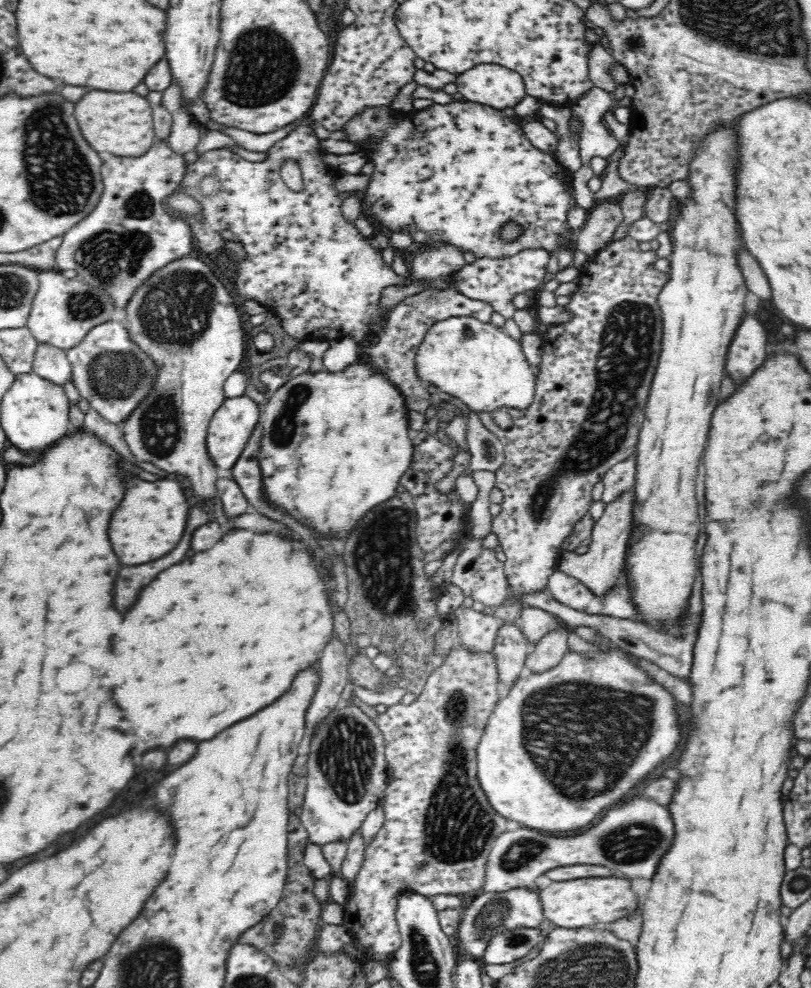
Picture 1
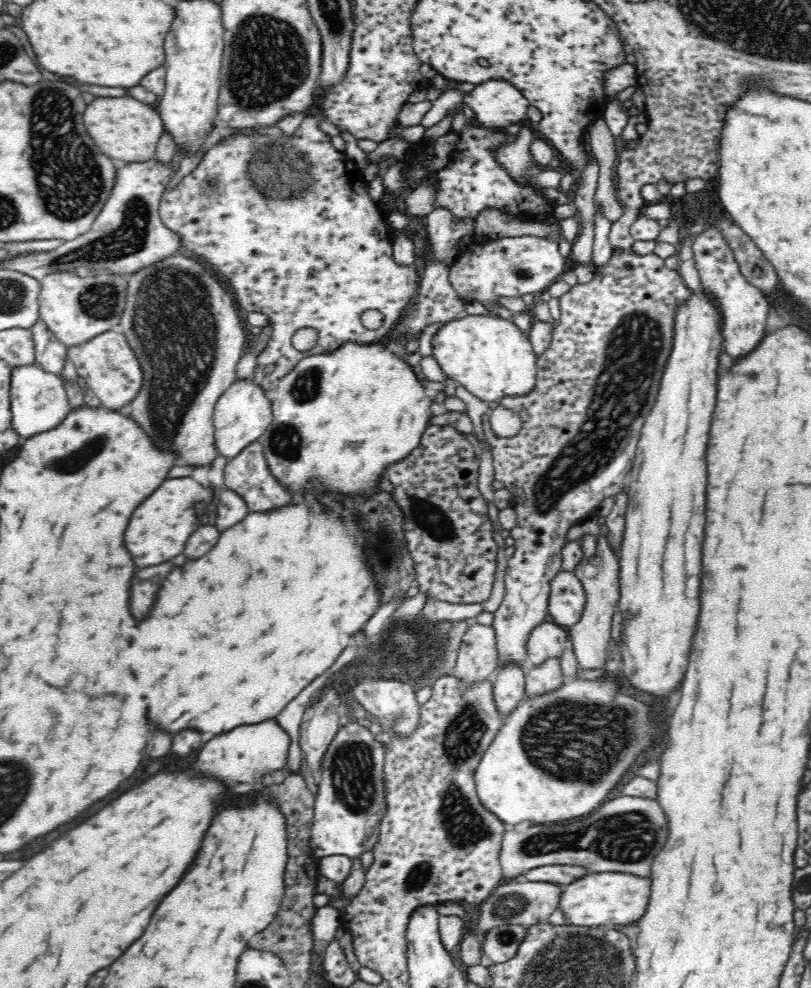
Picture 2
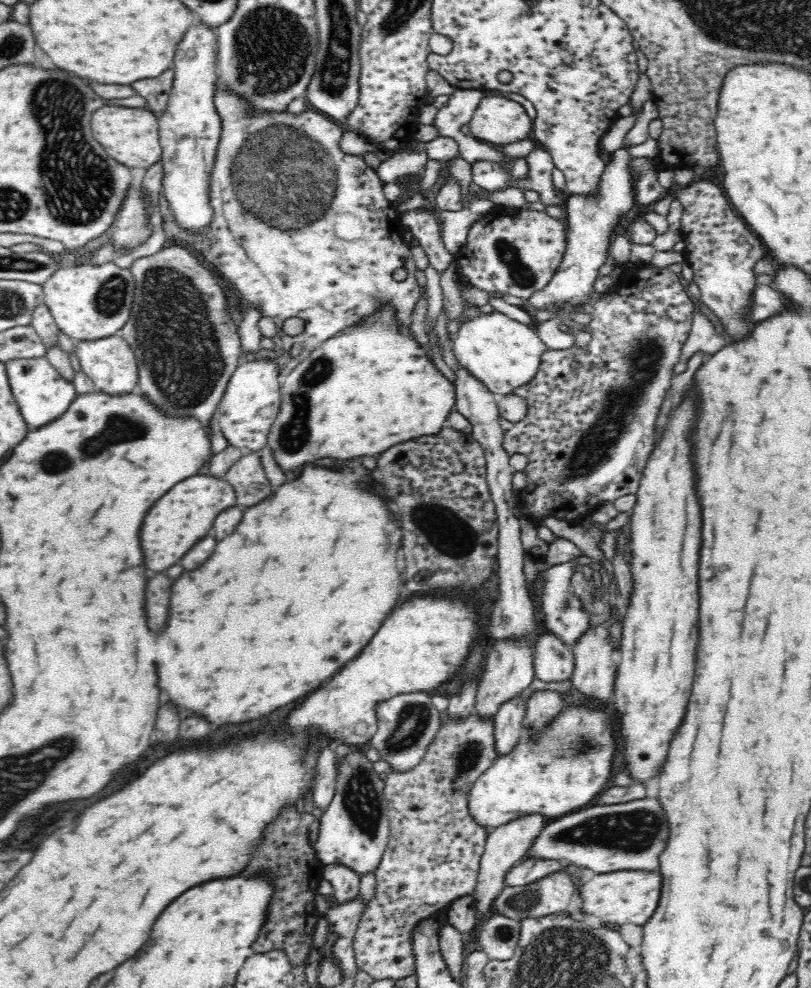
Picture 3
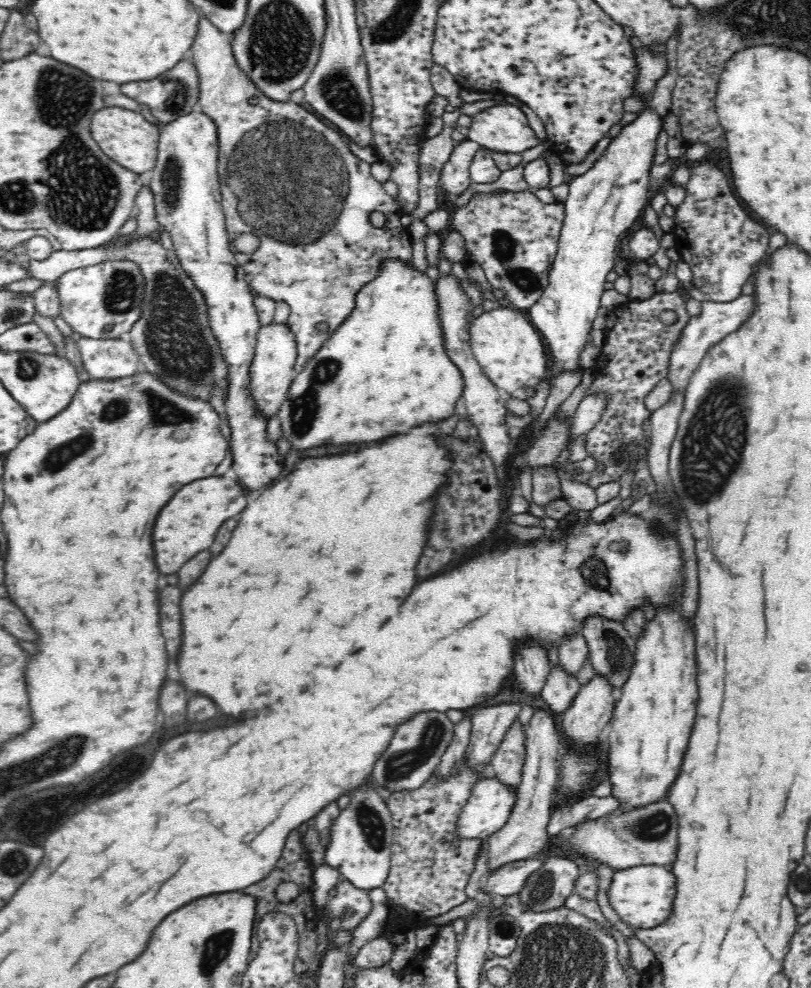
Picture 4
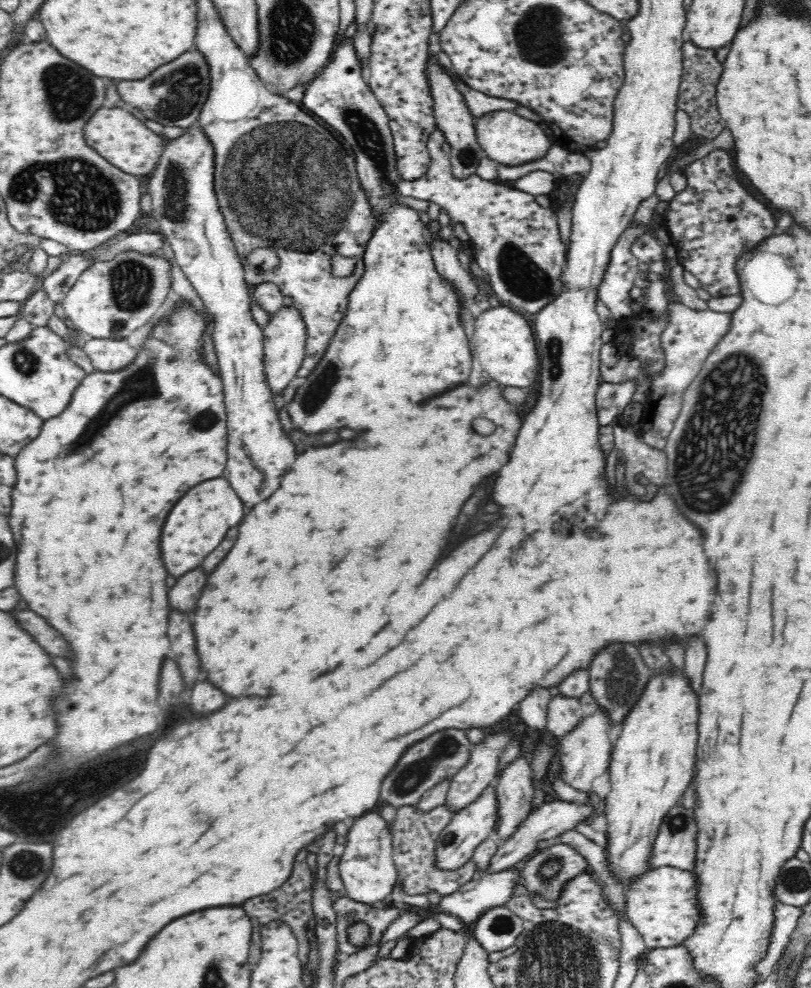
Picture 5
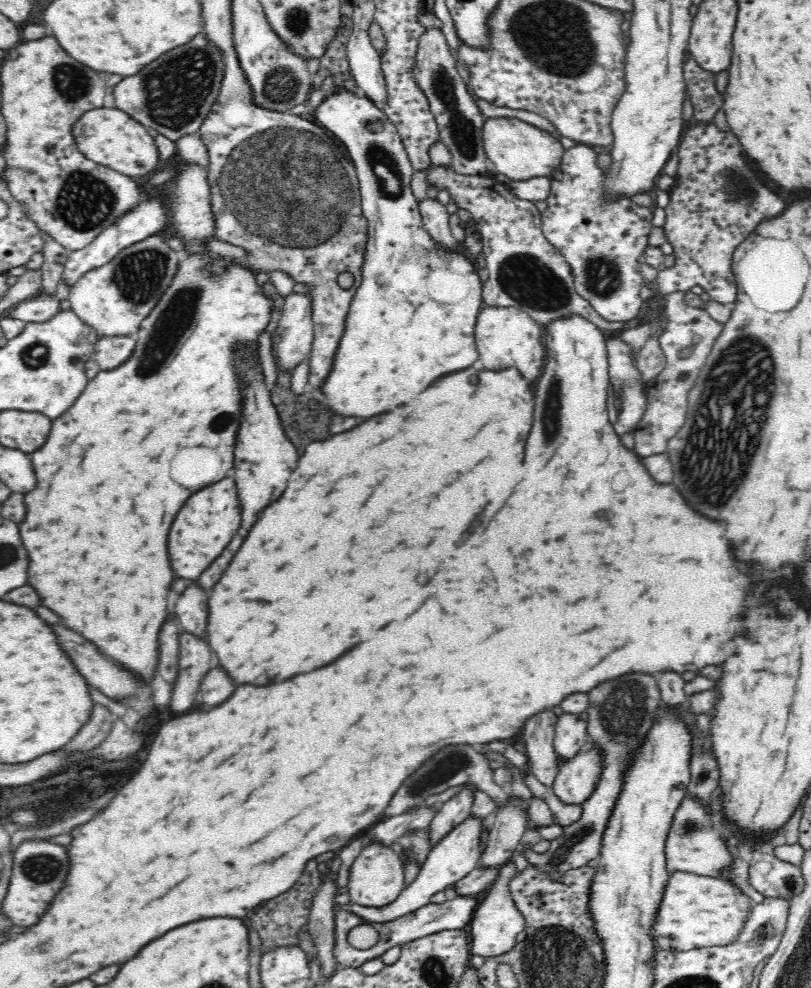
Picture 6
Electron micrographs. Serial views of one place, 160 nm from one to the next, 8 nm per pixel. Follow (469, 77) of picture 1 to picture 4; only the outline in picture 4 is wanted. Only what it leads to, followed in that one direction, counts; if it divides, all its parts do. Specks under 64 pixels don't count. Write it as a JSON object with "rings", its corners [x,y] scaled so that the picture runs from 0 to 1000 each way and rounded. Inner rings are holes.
{"rings":[[[630,106],[607,107],[584,115],[582,120],[581,128],[573,132],[575,139],[588,144],[593,150],[605,154],[642,157],[644,154],[663,148],[667,144],[654,129],[655,122],[649,119],[640,108]]]}

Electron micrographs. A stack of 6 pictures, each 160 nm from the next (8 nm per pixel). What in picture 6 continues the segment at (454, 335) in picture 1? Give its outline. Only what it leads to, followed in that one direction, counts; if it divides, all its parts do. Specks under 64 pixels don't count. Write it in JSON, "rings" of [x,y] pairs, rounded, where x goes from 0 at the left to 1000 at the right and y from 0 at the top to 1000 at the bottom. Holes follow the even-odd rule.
{"rings":[[[602,311],[591,316],[587,334],[587,350],[597,372],[619,374],[635,370],[646,383],[663,383],[672,367],[671,331],[639,311]]]}

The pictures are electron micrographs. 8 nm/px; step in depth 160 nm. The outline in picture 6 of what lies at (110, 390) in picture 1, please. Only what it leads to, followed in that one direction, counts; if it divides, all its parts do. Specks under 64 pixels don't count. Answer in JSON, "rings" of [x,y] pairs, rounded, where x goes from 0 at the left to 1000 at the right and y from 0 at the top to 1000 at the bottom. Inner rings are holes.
{"rings":[[[123,340],[112,360],[126,376],[134,376],[155,366],[165,356],[169,344],[166,340],[128,341]]]}

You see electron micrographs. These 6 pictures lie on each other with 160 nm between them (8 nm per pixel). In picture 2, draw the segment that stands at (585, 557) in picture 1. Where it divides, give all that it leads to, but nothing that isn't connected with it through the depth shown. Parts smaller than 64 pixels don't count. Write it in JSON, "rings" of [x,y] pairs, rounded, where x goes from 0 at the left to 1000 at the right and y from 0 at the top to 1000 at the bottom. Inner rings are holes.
{"rings":[[[742,539],[736,545],[737,563],[724,567],[719,565],[710,577],[709,583],[721,595],[724,605],[720,621],[708,634],[700,638],[703,652],[711,668],[713,679],[716,683],[731,686],[745,686],[747,682],[747,659],[752,649],[752,636],[761,608],[764,603],[763,596],[763,567],[747,548],[747,540]]]}

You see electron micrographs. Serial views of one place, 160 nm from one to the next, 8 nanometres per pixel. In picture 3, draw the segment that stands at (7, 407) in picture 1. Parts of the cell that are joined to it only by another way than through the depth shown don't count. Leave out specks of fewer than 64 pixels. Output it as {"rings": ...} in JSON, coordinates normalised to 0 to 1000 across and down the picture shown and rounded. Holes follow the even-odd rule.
{"rings":[[[55,360],[10,364],[5,367],[5,372],[7,373],[7,380],[10,380],[15,399],[36,435],[51,433],[59,427],[74,423],[95,401],[95,395],[89,386],[76,383]]]}

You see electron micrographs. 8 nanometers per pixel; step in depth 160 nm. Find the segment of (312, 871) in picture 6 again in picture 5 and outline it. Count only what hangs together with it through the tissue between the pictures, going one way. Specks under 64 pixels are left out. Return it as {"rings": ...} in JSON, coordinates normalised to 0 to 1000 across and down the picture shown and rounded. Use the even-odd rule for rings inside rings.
{"rings":[[[370,860],[363,871],[363,877],[358,889],[343,901],[337,901],[335,904],[321,906],[303,912],[301,922],[311,934],[313,947],[309,948],[309,956],[307,964],[307,974],[318,976],[323,966],[323,952],[317,943],[322,941],[326,936],[332,933],[343,932],[343,934],[353,934],[358,938],[358,942],[363,944],[367,954],[367,968],[371,974],[376,977],[380,974],[380,966],[382,966],[382,955],[380,954],[380,947],[377,946],[380,931],[385,929],[385,903],[386,903],[386,889],[387,883],[382,881],[382,877],[377,872],[380,868],[380,860]]]}

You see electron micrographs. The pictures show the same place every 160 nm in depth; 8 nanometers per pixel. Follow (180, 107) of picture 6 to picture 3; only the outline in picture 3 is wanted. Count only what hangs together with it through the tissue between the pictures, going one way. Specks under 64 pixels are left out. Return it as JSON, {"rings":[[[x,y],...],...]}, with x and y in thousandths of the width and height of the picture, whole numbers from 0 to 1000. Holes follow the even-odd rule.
{"rings":[[[215,71],[200,73],[195,79],[180,79],[173,83],[163,83],[163,90],[168,96],[180,100],[180,109],[192,116],[200,115],[207,109],[212,91],[215,91]]]}

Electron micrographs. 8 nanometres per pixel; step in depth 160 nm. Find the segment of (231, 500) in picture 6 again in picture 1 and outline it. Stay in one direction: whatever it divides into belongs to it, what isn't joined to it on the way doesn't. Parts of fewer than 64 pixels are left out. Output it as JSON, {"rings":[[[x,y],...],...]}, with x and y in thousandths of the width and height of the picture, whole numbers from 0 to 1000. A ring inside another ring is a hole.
{"rings":[[[215,485],[197,486],[195,490],[163,486],[158,490],[155,504],[150,506],[150,512],[141,518],[136,530],[136,549],[150,571],[165,573],[187,569],[205,563],[219,553],[232,526],[232,508],[224,492]]]}

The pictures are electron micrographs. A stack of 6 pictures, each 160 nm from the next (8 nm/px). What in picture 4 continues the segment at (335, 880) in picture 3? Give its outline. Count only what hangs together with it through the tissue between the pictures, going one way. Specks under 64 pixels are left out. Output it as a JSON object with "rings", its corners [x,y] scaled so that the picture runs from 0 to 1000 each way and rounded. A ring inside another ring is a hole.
{"rings":[[[424,890],[414,897],[414,906],[406,909],[401,921],[409,927],[422,927],[429,919],[436,921],[436,926],[424,930],[419,940],[436,945],[438,939],[459,923],[460,915],[454,903],[439,900]]]}

